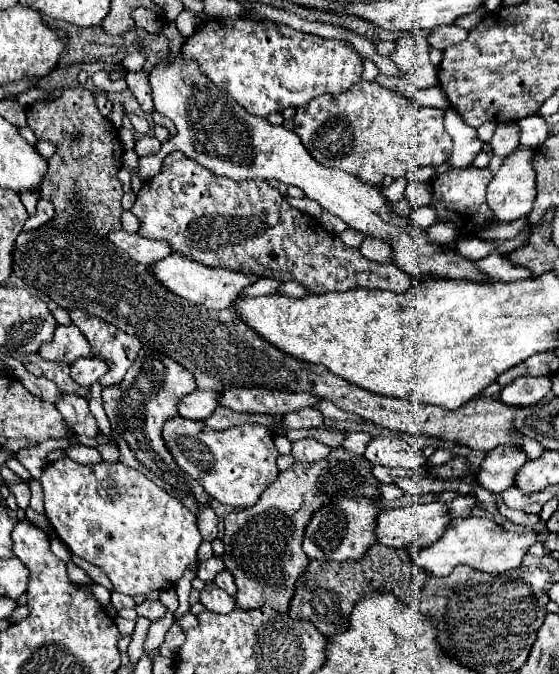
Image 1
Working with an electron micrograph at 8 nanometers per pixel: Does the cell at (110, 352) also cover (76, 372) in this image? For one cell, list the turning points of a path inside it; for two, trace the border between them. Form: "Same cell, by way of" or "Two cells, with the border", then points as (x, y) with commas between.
Two cells, with the border (93, 356), (108, 363), (109, 367), (109, 371), (107, 372), (107, 374), (105, 374), (99, 381)

